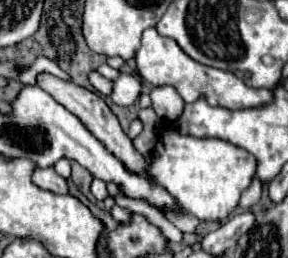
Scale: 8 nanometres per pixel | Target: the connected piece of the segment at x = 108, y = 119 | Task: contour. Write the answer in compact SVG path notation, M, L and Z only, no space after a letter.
M48 73L38 75L38 87L42 87L44 91L48 91L60 105L64 105L70 113L74 113L74 115L86 125L86 129L88 129L98 141L102 141L102 145L106 145L106 149L110 149L110 153L114 153L114 155L126 165L126 169L130 169L130 171L134 171L134 173L146 171L146 167L148 167L146 157L142 157L142 155L132 147L130 137L122 131L122 127L120 127L118 119L114 117L114 113L110 111L110 107L108 107L96 93L92 93L92 91L88 91L88 89L84 89L84 87L78 87L78 85L74 85L74 83L70 83L70 81L62 81L62 79L58 79L58 77L54 77L54 75L48 75Z

